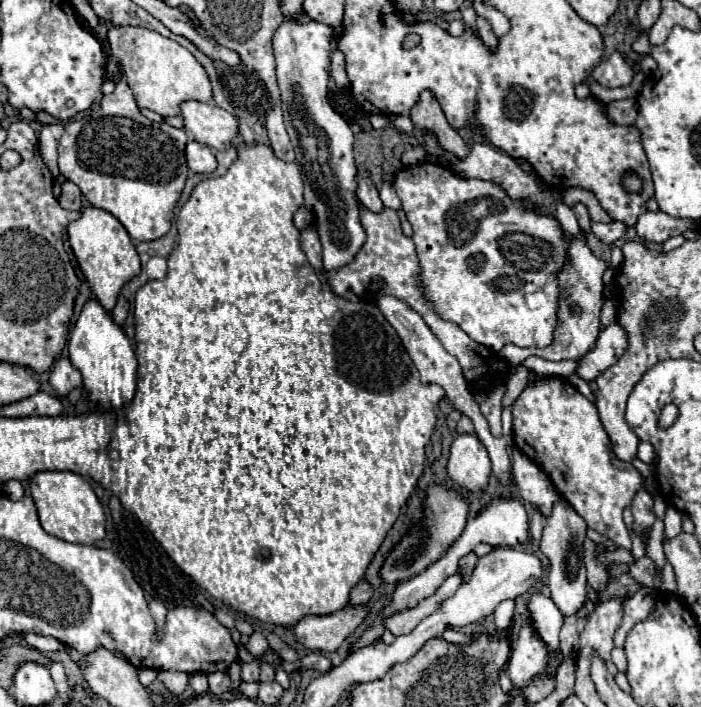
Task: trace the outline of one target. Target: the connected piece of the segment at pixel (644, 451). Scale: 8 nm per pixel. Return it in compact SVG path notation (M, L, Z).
M640 442L640 446L638 446L638 458L640 458L642 462L646 462L646 464L656 462L656 450L652 448L652 444Z

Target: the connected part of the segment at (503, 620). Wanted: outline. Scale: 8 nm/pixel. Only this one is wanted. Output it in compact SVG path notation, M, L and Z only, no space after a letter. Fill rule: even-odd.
M504 600L504 602L496 608L496 612L494 612L496 632L504 632L504 630L510 626L512 612L514 612L514 600Z

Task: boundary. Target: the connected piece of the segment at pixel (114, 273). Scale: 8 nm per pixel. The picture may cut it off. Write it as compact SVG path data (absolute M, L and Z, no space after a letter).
M88 206L82 212L80 220L68 226L68 240L80 264L80 270L84 272L86 282L90 284L92 294L96 296L96 300L100 300L100 304L104 304L104 310L110 312L116 304L120 288L128 284L132 278L136 278L142 270L132 238L128 236L126 228L110 212Z

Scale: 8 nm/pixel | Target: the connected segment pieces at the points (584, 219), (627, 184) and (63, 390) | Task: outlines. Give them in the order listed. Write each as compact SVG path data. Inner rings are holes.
M578 204L578 206L574 206L574 214L576 214L576 220L580 224L582 236L586 236L590 232L590 216L588 216L588 210L582 204Z
M624 174L622 178L622 186L626 192L640 192L642 190L642 180L636 174Z
M60 358L50 372L50 386L58 392L58 396L66 396L70 390L82 384L80 372L70 364L68 358Z

